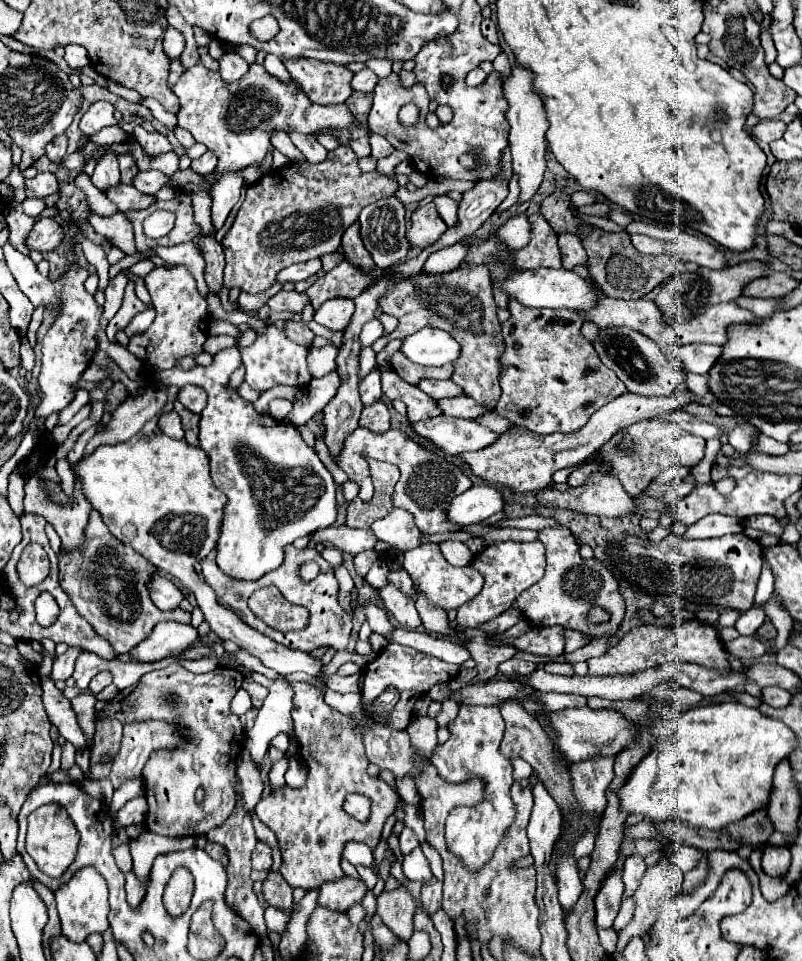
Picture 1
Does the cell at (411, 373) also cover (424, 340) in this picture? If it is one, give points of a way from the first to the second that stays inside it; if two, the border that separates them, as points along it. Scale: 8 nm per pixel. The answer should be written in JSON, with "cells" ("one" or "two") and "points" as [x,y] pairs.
{"cells":"two","points":[[399,351],[402,354],[404,354],[404,356],[408,358],[410,362],[422,366],[440,367],[451,363]]}

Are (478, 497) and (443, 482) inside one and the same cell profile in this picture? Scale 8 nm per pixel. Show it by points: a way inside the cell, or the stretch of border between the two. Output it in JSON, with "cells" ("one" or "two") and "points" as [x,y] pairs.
{"cells":"two","points":[[460,528],[459,526],[451,525],[451,522],[447,521],[446,510],[456,496],[463,494],[473,486]]}

